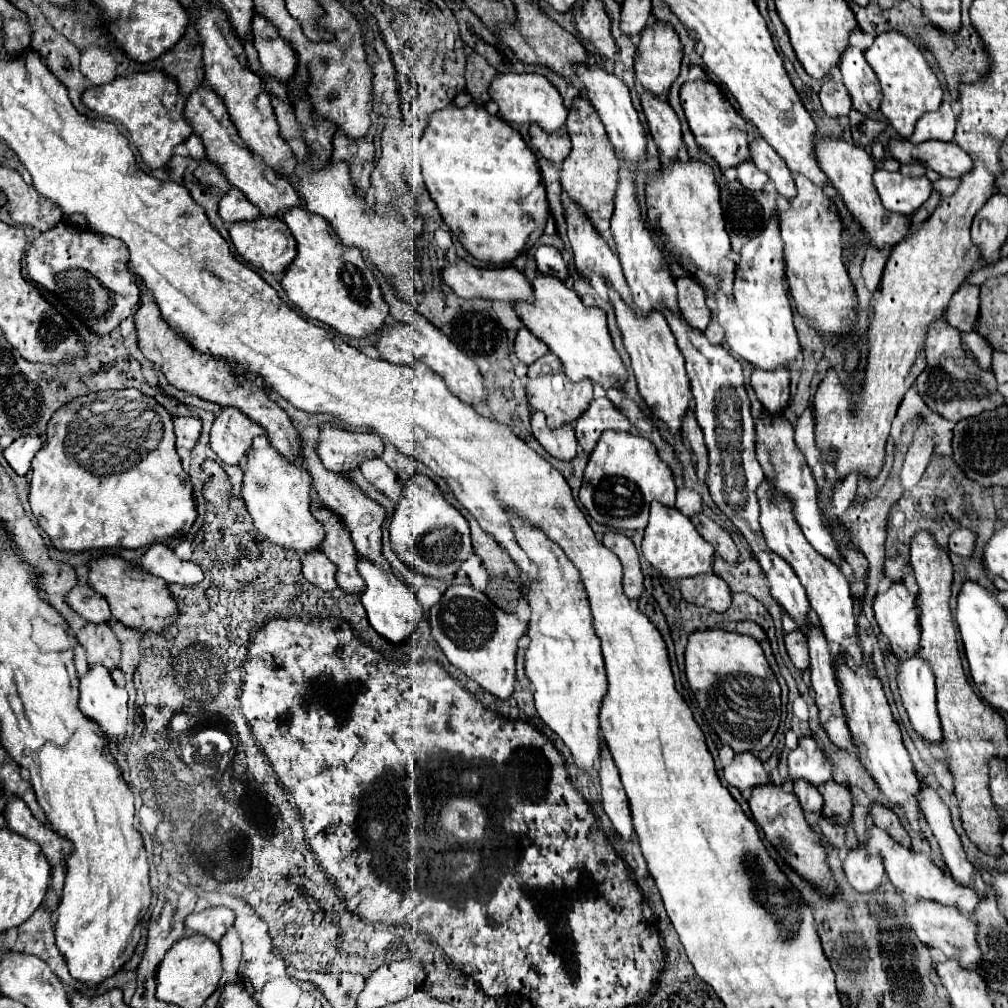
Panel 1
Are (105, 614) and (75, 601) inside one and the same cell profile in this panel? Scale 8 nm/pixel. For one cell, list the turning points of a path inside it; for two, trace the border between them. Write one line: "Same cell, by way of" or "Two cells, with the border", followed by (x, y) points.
Same cell, by way of (89, 613)

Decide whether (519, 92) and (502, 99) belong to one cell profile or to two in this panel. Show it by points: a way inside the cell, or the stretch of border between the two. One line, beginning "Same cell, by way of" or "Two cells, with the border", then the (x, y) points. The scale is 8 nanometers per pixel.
Same cell, by way of (509, 102)

